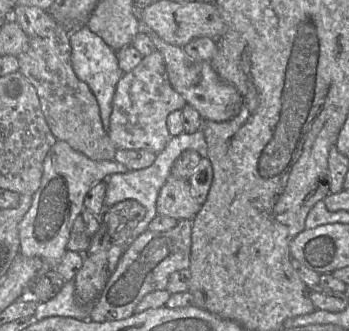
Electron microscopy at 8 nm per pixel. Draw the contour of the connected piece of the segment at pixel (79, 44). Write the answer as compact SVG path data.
M86 26L69 34L72 68L78 79L86 83L96 97L103 127L108 132L116 87L124 74L118 65L116 51L110 48L102 38L94 34Z

